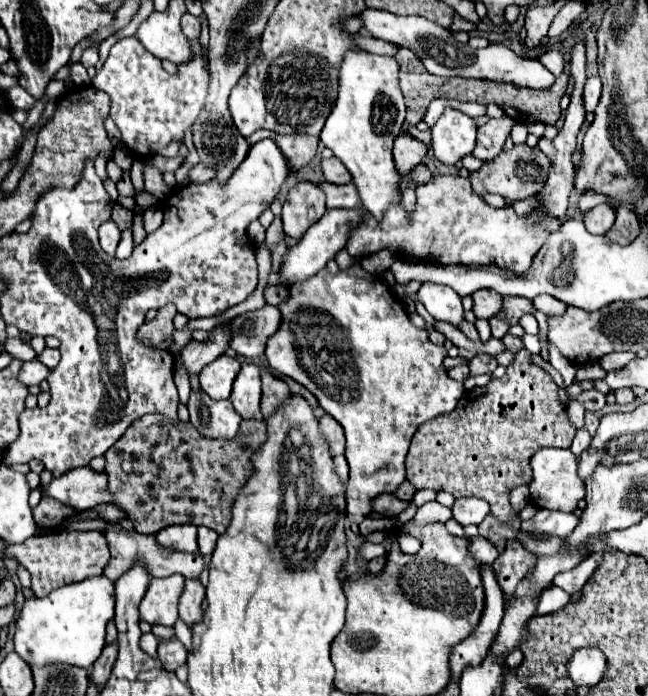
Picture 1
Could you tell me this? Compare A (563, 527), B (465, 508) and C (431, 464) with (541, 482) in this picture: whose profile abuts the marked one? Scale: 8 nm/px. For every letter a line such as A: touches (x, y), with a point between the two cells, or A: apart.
A: touches (556, 510)
B: apart
C: touches (538, 450)

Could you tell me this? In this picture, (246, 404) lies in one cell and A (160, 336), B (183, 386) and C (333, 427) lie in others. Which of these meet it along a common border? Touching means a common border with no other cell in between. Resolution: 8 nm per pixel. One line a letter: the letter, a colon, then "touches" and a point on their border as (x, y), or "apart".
A: apart
B: apart
C: apart

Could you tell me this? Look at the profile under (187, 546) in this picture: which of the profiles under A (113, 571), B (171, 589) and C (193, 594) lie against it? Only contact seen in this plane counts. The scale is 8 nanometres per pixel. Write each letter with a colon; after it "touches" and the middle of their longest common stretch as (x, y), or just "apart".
A: touches (171, 549)
B: apart
C: apart

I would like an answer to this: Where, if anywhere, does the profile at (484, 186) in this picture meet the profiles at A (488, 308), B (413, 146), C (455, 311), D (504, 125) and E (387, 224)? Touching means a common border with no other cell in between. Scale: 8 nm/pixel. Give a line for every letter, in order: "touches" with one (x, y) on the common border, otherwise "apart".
A: apart
B: apart
C: apart
D: touches (494, 158)
E: touches (472, 188)

